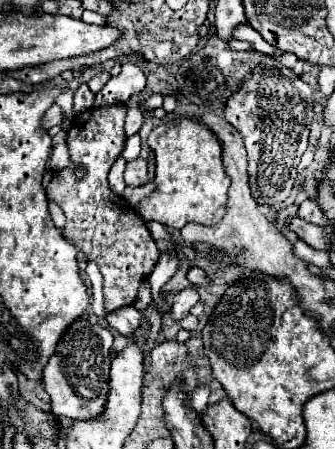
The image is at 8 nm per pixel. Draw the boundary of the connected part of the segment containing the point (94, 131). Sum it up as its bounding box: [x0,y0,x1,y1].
[46,103,160,313]

